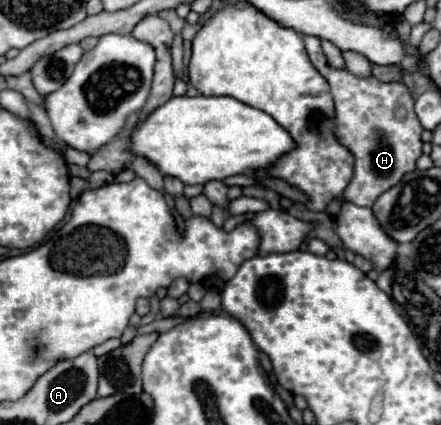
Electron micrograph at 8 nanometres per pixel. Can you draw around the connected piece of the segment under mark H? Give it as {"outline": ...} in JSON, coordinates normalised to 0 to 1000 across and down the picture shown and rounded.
{"outline":[[[723,89],[687,94],[710,155],[751,198],[764,282],[760,315],[805,367],[805,409],[782,447],[782,471],[810,485],[846,485],[846,475],[905,433],[923,405],[946,400],[946,376],[959,362],[959,296],[937,259],[941,226],[914,193],[864,193],[850,179],[823,184],[796,174],[787,160],[755,160],[732,127]]]}

